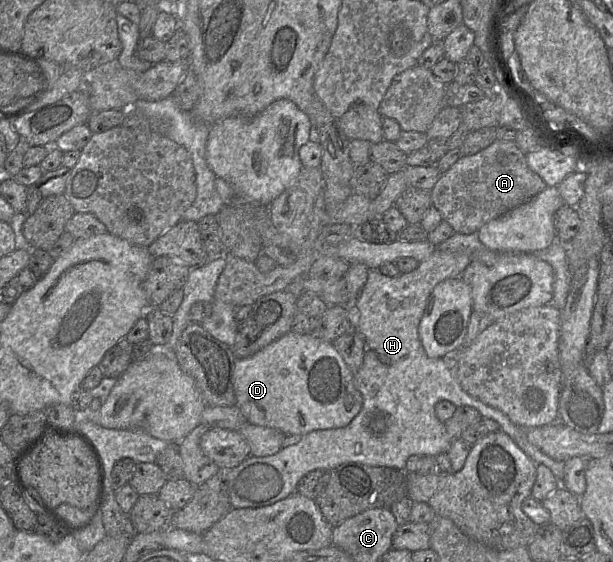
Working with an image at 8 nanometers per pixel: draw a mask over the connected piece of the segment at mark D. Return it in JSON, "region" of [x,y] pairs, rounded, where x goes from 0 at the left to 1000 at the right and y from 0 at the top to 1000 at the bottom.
{"region":[[[473,589],[414,632],[403,637],[383,639],[380,685],[385,706],[385,722],[400,744],[400,751],[429,760],[442,760],[458,767],[465,774],[499,774],[515,765],[556,762],[566,758],[587,733],[591,724],[591,705],[579,689],[577,673],[579,662],[566,651],[542,610],[529,609],[511,594],[485,594]]]}

